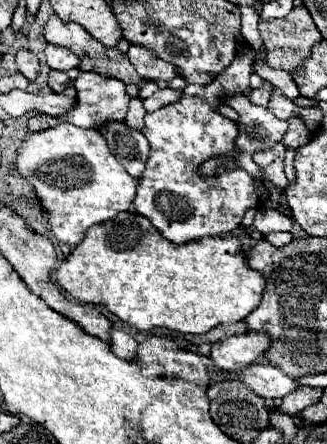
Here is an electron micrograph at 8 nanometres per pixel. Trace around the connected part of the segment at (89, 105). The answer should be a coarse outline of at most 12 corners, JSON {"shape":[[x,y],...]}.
{"shape":[[81,72],[77,104],[59,116],[79,128],[125,120],[121,80]]}

